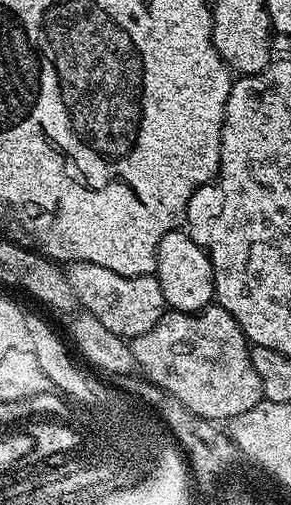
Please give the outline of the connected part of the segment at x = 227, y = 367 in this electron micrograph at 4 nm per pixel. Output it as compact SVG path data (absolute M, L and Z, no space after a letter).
M211 304L194 314L167 309L156 328L132 339L130 355L134 358L135 367L139 371L142 369L149 381L174 396L184 408L190 409L198 417L213 419L214 406L249 408L263 401L260 376L256 376L256 368L252 368L250 348L246 333L236 324L233 316L222 306Z

